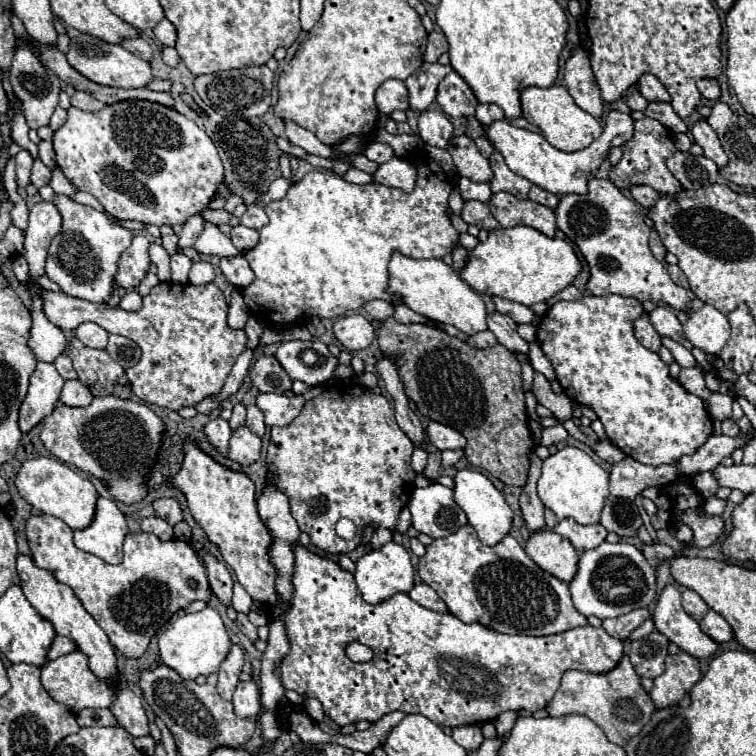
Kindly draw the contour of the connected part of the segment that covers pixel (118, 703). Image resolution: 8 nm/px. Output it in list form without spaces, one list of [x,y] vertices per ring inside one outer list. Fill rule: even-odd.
[[[121,689],[113,707],[113,715],[117,717],[119,725],[127,729],[133,737],[147,737],[149,735],[149,719],[141,705],[141,699],[129,689]]]

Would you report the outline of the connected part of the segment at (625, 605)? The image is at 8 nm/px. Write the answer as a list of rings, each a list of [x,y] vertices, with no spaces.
[[[625,541],[619,543],[601,543],[595,549],[583,551],[579,555],[579,569],[573,581],[569,583],[575,609],[585,617],[619,617],[633,609],[649,607],[657,595],[655,587],[655,569],[647,563],[643,553]]]

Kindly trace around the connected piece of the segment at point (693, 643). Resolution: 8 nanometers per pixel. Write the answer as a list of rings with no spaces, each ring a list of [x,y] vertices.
[[[675,585],[663,587],[653,611],[653,623],[671,643],[697,659],[715,655],[719,649],[719,645],[699,629],[699,623],[683,611],[681,591]]]

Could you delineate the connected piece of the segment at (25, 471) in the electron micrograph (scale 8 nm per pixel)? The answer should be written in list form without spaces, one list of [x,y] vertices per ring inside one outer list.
[[[35,457],[25,461],[15,477],[15,487],[29,505],[33,505],[45,515],[59,517],[71,529],[85,529],[93,521],[95,501],[97,501],[95,487],[91,485],[89,479],[73,471],[63,461],[57,461],[53,457]]]

